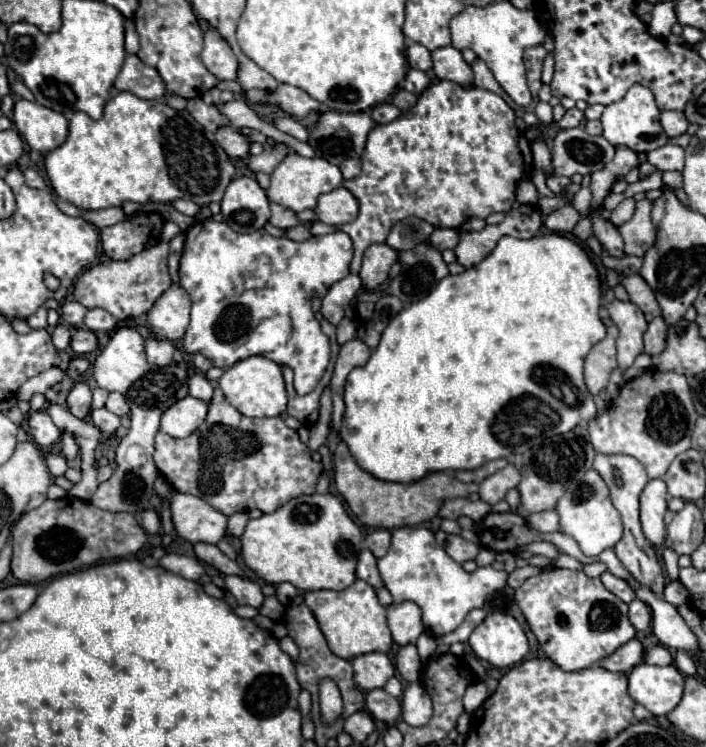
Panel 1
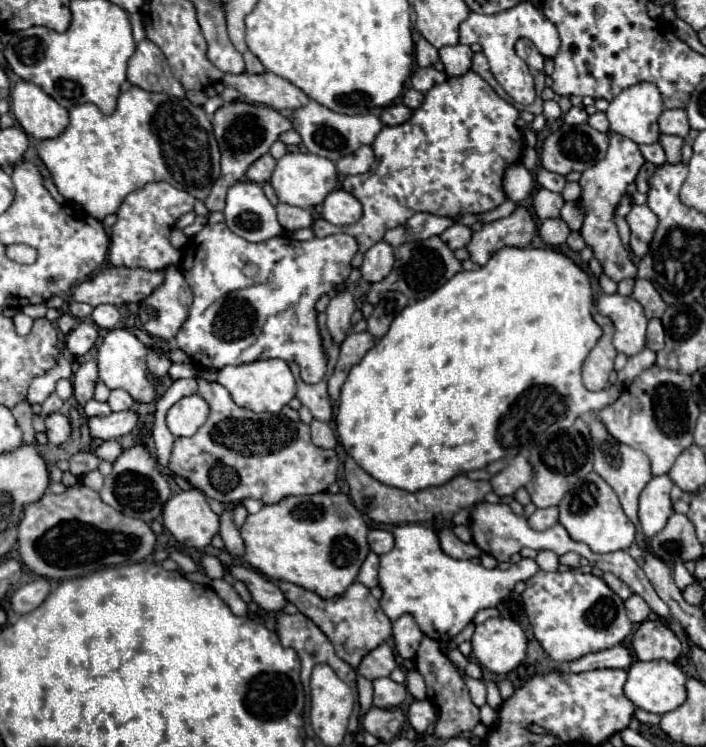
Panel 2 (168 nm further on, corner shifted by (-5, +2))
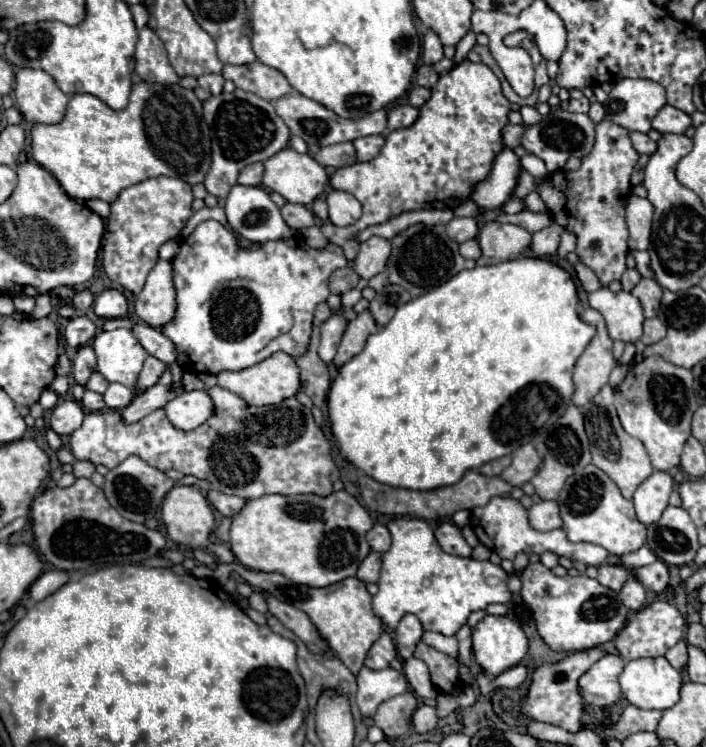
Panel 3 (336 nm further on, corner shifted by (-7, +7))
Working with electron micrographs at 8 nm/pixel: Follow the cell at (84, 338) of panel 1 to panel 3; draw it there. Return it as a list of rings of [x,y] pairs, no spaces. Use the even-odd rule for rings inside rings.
[[[76,316],[66,324],[64,338],[70,348],[80,348],[92,342],[96,336],[96,324],[88,316]]]

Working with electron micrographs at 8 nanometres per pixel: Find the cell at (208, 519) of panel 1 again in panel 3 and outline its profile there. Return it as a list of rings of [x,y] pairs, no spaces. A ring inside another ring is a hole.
[[[174,486],[162,502],[162,520],[168,536],[192,548],[210,548],[214,512],[204,494],[194,486]]]

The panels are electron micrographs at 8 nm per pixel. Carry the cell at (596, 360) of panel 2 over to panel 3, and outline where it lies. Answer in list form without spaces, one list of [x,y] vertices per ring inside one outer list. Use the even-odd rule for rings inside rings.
[[[584,308],[580,316],[582,320],[594,324],[598,332],[574,366],[576,392],[572,396],[572,402],[576,406],[584,406],[588,400],[592,400],[592,396],[596,396],[596,392],[608,384],[608,376],[616,366],[616,360],[612,356],[612,338],[608,336],[606,322],[600,312],[594,308]]]

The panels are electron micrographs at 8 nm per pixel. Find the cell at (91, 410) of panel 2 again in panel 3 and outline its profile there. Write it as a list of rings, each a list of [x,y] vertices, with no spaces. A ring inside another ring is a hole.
[[[86,390],[86,392],[84,392],[82,406],[84,406],[86,410],[90,410],[90,412],[104,412],[104,410],[106,410],[106,404],[104,404],[102,394],[92,392],[92,390]]]

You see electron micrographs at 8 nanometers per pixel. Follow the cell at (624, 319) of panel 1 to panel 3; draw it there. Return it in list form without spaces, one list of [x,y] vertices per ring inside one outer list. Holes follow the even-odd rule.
[[[602,286],[588,296],[588,302],[604,316],[612,340],[634,344],[642,338],[644,310],[640,300],[636,300],[630,292],[610,292]]]

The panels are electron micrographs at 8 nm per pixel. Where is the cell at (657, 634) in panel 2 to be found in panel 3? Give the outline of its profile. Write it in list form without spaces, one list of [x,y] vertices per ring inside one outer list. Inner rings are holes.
[[[656,600],[654,604],[648,604],[646,608],[638,610],[628,620],[628,624],[616,636],[616,648],[626,662],[644,656],[652,656],[652,658],[664,656],[668,648],[676,646],[684,638],[684,630],[686,630],[686,622],[682,614],[676,610],[676,606],[668,604],[666,600]]]

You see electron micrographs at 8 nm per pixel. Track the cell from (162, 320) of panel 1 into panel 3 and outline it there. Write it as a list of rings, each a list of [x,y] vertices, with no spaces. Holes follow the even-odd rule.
[[[158,260],[154,270],[148,274],[148,280],[142,292],[134,302],[136,316],[154,328],[168,324],[176,314],[176,288],[172,280],[172,262]]]

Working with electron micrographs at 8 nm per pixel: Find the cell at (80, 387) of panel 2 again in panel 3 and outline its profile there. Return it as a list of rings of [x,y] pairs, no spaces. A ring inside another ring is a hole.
[[[82,346],[78,350],[78,356],[76,360],[72,362],[72,376],[74,380],[80,384],[80,386],[86,386],[88,378],[92,376],[92,372],[96,370],[96,354],[94,354],[94,348],[92,346]]]

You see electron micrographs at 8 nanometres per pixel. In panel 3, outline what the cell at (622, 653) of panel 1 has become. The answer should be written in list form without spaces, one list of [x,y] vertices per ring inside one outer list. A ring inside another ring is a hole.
[[[590,648],[590,650],[582,650],[582,652],[574,652],[570,656],[566,656],[564,660],[556,662],[556,664],[544,664],[544,666],[538,666],[534,670],[534,676],[532,676],[532,686],[530,686],[530,692],[528,692],[528,698],[526,702],[522,704],[522,712],[526,716],[530,716],[532,720],[538,720],[538,722],[548,722],[548,724],[556,724],[564,730],[580,730],[582,726],[582,714],[584,714],[584,708],[582,708],[582,698],[578,694],[578,678],[596,662],[604,656],[606,652],[600,650],[600,648]]]

